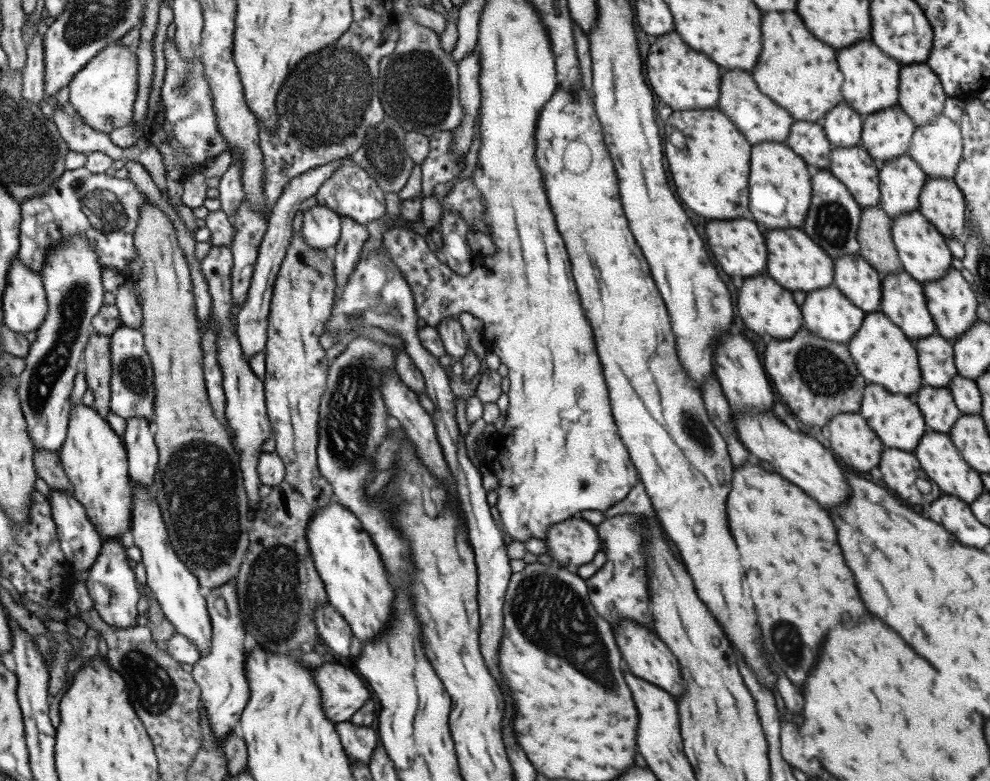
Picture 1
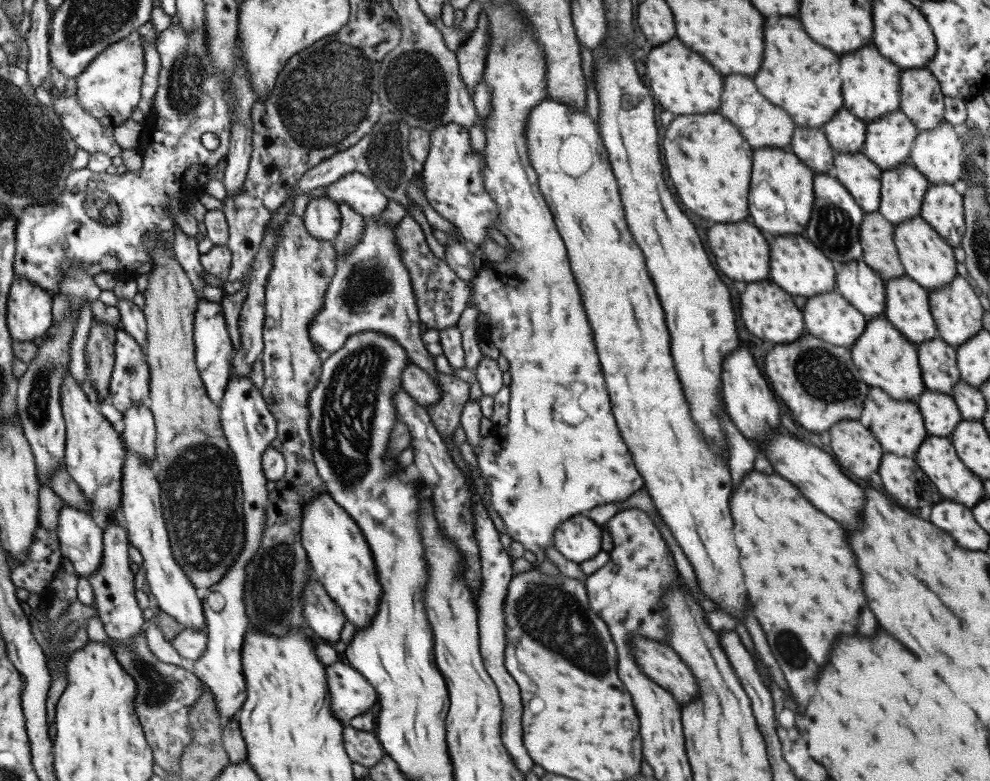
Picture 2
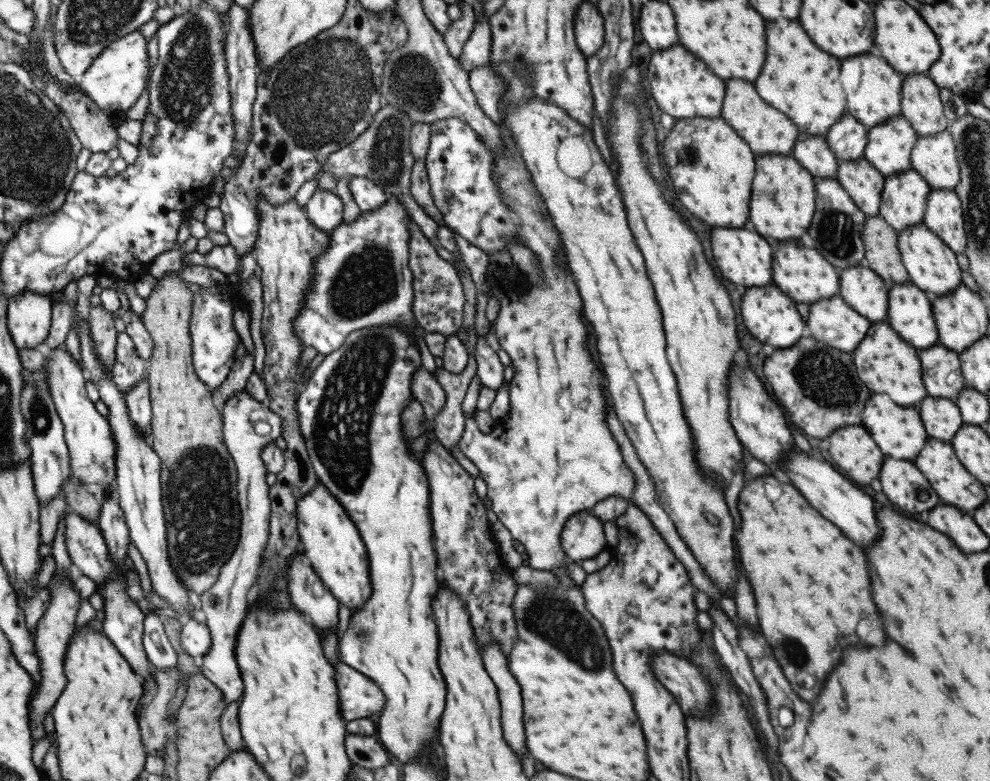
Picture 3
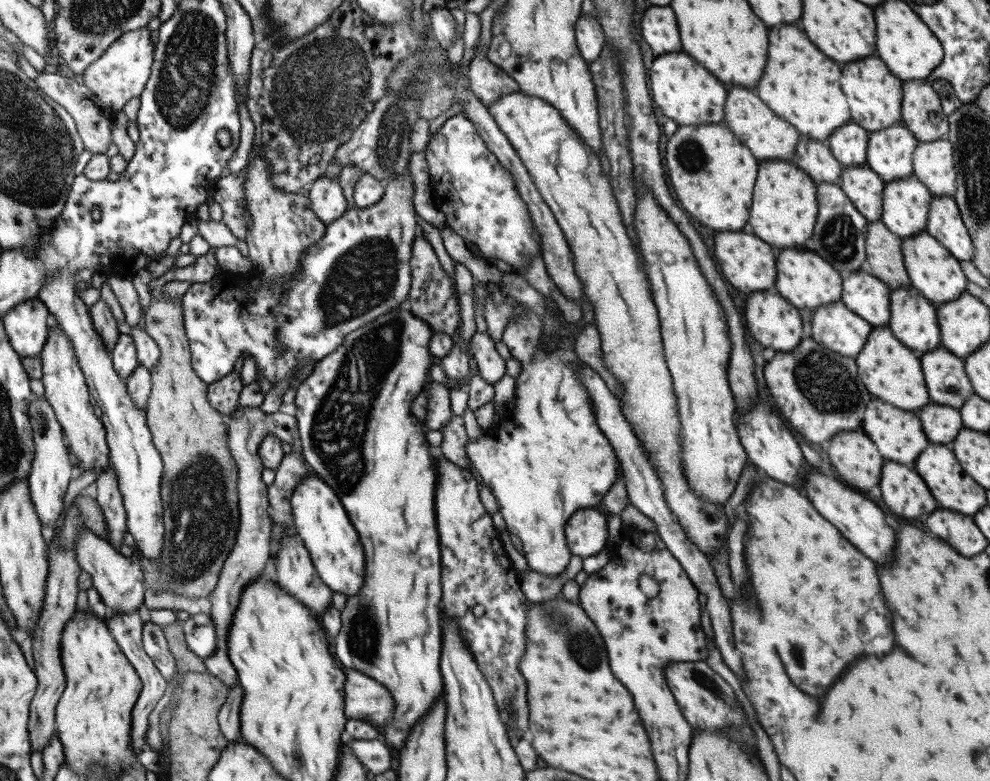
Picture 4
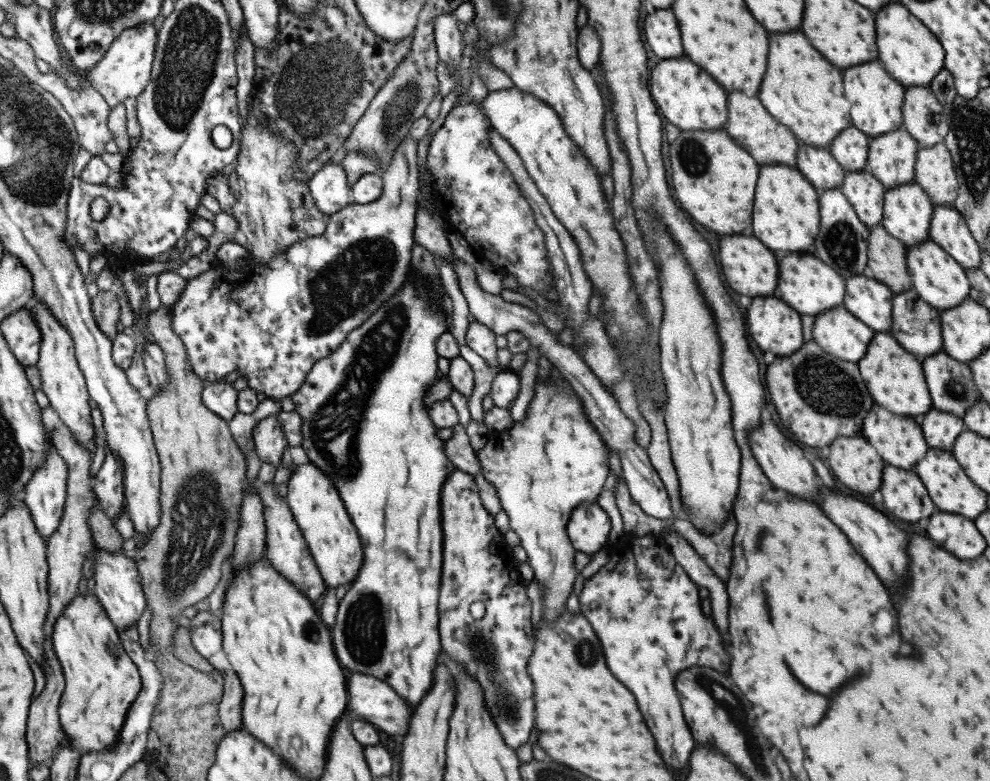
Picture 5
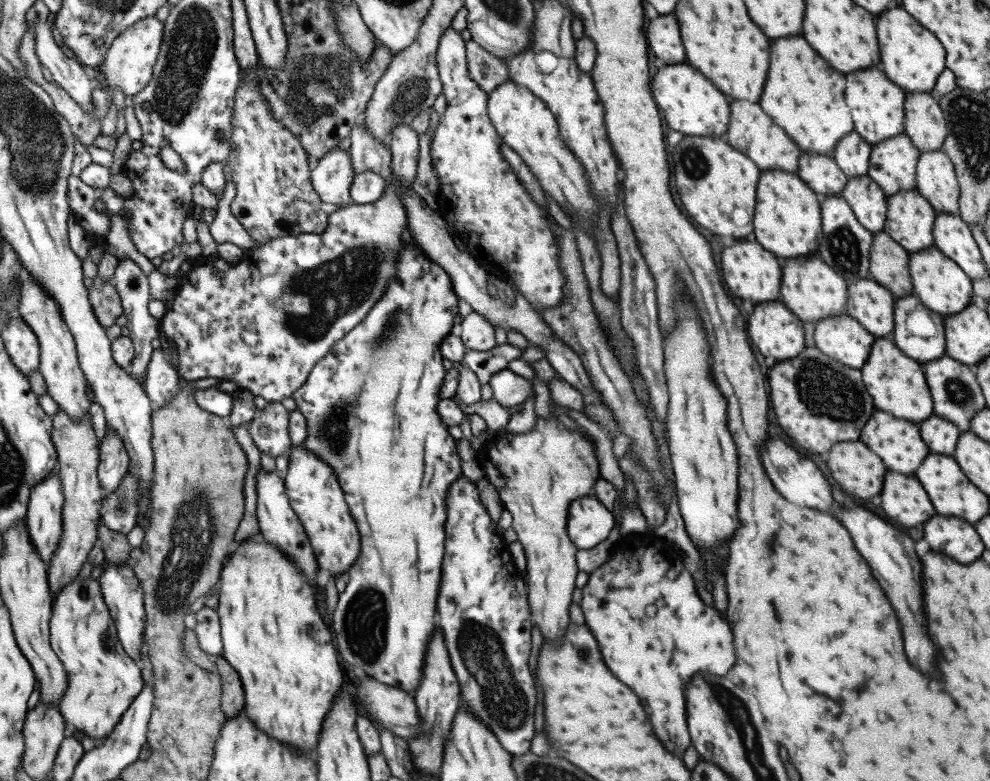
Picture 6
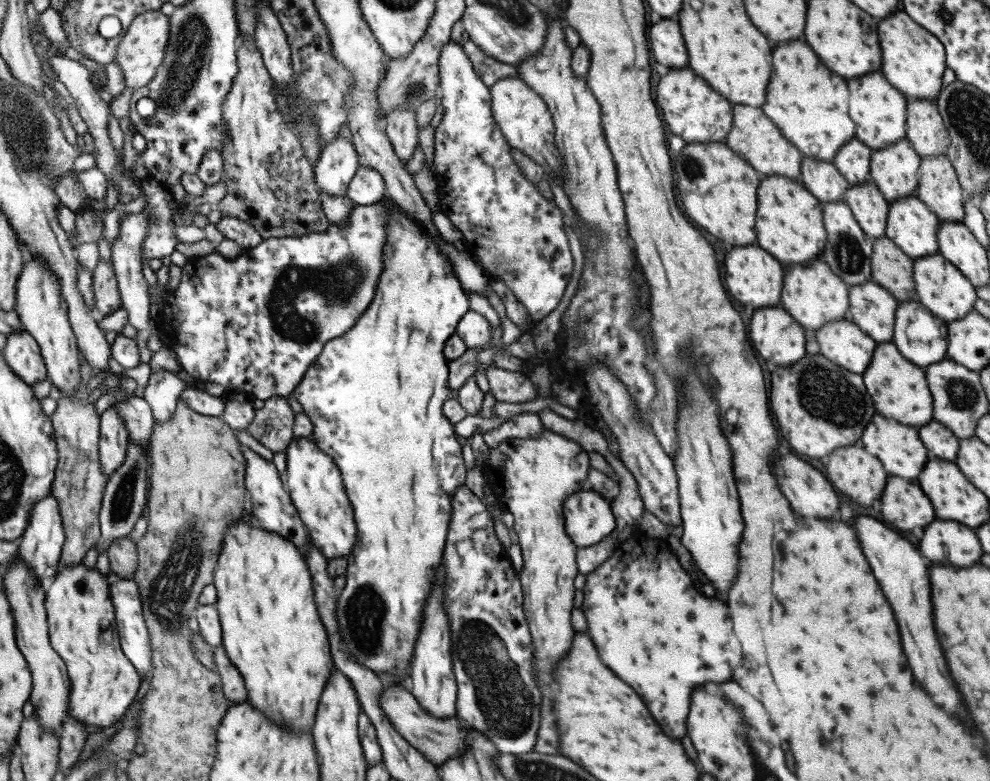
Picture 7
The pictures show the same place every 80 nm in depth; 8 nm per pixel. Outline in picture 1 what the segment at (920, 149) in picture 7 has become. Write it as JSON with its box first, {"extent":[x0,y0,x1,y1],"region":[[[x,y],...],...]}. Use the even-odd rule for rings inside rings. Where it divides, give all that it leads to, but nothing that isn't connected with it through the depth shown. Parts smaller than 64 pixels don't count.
{"extent":[897,63,945,126],"region":[[[924,63],[900,66],[897,106],[915,126],[932,122],[941,114],[945,98],[940,80]]]}

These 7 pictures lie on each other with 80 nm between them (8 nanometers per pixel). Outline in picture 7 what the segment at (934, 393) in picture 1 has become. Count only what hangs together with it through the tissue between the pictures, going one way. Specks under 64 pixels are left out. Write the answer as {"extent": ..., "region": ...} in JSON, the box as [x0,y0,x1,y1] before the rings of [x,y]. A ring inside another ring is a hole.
{"extent":[917,419,959,460],"region":[[[931,419],[918,427],[917,432],[929,459],[954,460],[959,439],[944,424]]]}

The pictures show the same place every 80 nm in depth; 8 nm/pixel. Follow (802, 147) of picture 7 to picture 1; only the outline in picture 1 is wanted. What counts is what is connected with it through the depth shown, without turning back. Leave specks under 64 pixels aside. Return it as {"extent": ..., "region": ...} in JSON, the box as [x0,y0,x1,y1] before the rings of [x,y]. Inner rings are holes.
{"extent":[751,12,843,122],"region":[[[765,12],[761,16],[761,52],[757,64],[751,72],[756,88],[765,94],[774,104],[784,108],[793,120],[821,122],[824,114],[843,101],[841,95],[841,72],[835,64],[835,52],[827,44],[821,44],[813,34],[803,26],[801,18],[789,12]]]}

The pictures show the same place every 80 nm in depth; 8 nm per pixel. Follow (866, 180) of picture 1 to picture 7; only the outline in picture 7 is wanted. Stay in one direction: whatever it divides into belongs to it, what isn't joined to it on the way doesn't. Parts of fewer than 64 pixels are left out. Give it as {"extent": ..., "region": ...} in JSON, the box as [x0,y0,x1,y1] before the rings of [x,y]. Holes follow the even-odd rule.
{"extent":[842,181,889,239],"region":[[[872,181],[848,185],[842,196],[861,230],[871,239],[881,238],[884,235],[889,203]]]}

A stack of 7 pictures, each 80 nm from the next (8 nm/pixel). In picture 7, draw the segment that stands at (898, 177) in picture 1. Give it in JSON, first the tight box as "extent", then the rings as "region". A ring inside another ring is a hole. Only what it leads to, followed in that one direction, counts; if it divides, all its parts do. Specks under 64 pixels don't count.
{"extent":[884,194,938,260],"region":[[[915,194],[888,205],[884,235],[911,260],[938,253],[938,218]]]}

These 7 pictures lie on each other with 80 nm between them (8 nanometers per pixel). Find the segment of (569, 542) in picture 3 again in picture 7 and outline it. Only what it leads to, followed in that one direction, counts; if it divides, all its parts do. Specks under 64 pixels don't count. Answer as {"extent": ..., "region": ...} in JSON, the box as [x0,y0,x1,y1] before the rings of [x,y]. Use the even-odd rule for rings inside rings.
{"extent":[561,486,615,548],"region":[[[588,486],[565,498],[561,514],[565,535],[578,548],[599,543],[615,528],[609,501]]]}

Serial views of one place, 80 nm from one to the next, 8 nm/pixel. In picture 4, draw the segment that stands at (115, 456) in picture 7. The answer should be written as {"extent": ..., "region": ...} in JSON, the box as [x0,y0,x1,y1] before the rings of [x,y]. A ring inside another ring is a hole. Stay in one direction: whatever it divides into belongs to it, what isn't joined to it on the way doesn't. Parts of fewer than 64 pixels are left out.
{"extent":[96,466,126,550],"region":[[[112,466],[104,470],[104,473],[97,477],[96,484],[96,499],[101,505],[109,532],[111,532],[110,544],[119,550],[125,540],[126,513],[116,470]]]}

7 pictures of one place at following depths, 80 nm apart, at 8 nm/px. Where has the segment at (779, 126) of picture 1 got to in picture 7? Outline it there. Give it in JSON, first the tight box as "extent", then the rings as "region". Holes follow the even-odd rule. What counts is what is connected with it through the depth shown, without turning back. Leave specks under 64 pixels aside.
{"extent":[723,105,802,180],"region":[[[732,105],[732,123],[723,139],[735,154],[740,155],[760,177],[777,175],[798,180],[802,154],[791,144],[781,131],[767,118],[759,107]]]}

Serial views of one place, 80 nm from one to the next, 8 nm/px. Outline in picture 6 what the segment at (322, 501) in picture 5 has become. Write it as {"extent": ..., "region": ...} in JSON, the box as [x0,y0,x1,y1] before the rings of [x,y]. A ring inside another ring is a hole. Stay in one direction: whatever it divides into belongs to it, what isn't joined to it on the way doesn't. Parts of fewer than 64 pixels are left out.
{"extent":[282,444,359,575],"region":[[[302,444],[291,445],[292,451],[288,451],[290,459],[287,465],[286,475],[282,478],[284,482],[287,498],[290,500],[289,507],[299,518],[299,523],[303,527],[303,531],[307,534],[309,545],[315,555],[318,569],[327,570],[329,575],[344,575],[350,566],[355,562],[359,555],[359,536],[356,524],[351,519],[348,507],[343,498],[343,491],[340,489],[339,483],[335,478],[334,472],[324,463],[318,456],[312,452],[305,450]]]}

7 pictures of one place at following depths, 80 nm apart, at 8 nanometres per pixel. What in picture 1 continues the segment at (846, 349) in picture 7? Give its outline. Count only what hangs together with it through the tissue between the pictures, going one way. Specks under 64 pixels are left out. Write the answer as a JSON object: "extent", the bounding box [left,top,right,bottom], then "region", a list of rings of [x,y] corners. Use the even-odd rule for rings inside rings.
{"extent":[800,284,864,343],"region":[[[833,284],[806,293],[800,307],[802,327],[819,338],[836,343],[846,343],[852,338],[864,319],[864,312],[857,309]]]}

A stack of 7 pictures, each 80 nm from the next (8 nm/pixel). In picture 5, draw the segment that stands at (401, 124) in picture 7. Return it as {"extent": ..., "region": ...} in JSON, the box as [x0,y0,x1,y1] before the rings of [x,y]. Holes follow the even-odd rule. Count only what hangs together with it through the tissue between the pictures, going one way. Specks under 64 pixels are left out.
{"extent":[171,136,419,400],"region":[[[406,136],[398,147],[393,151],[391,163],[387,170],[381,175],[382,178],[382,193],[374,200],[365,204],[353,204],[350,202],[341,210],[328,215],[326,218],[326,227],[319,236],[307,236],[303,240],[298,240],[290,244],[285,250],[285,255],[276,254],[269,263],[263,264],[256,262],[253,258],[248,259],[248,262],[240,268],[239,271],[229,271],[216,260],[212,262],[209,268],[205,268],[205,272],[199,274],[196,278],[187,279],[183,292],[179,298],[171,306],[172,312],[172,329],[177,333],[177,336],[184,343],[187,349],[188,361],[195,376],[198,376],[202,381],[211,381],[221,379],[225,374],[237,370],[239,376],[244,376],[247,379],[247,387],[253,388],[258,393],[262,392],[266,398],[279,400],[283,396],[291,396],[297,388],[301,386],[303,379],[309,372],[314,362],[319,361],[331,354],[332,350],[341,344],[341,341],[346,337],[348,332],[363,324],[377,308],[387,303],[387,301],[398,293],[398,290],[404,285],[408,278],[410,270],[410,250],[414,245],[414,214],[416,211],[416,200],[419,186],[419,172],[416,164],[416,143],[410,136]]]}

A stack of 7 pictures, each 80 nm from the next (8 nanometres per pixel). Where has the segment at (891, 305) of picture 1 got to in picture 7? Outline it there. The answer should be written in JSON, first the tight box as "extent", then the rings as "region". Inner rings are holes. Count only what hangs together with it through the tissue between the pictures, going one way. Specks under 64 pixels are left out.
{"extent":[890,299,946,368],"region":[[[917,299],[898,303],[890,342],[910,363],[924,368],[946,358],[946,322],[933,316]]]}

